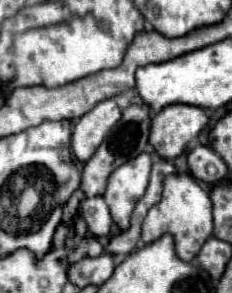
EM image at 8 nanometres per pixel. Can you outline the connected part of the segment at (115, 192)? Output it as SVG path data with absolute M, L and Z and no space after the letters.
M140 153L140 157L120 165L108 179L108 187L102 197L120 229L128 229L130 225L130 215L148 187L150 167L150 153Z

